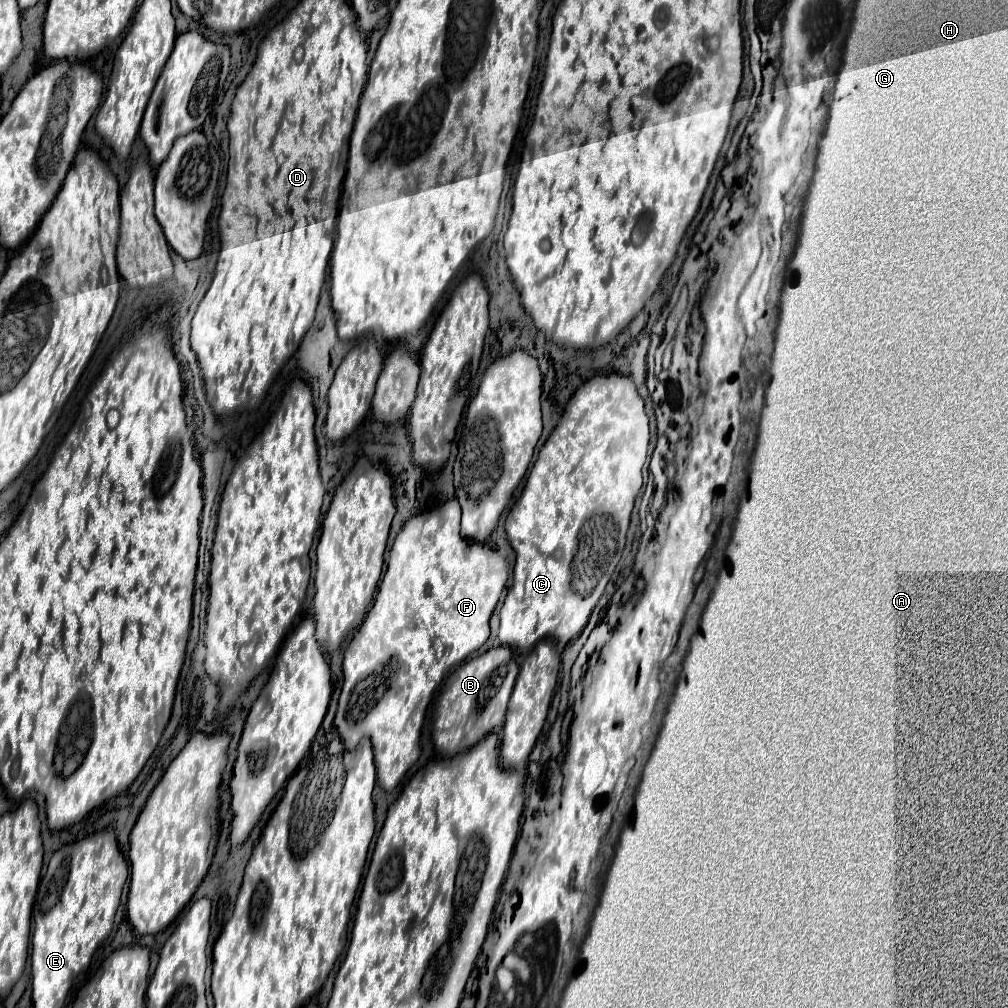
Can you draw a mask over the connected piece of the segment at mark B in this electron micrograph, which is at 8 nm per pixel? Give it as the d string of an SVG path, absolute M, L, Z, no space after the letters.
M495 647L479 657L461 663L453 673L449 673L437 697L433 723L435 747L441 755L453 757L461 751L467 751L485 735L503 727L507 701L511 697L517 671L519 667L511 657L511 649Z

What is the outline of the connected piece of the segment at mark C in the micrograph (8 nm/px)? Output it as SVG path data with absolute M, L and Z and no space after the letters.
M601 375L593 377L575 391L557 427L545 441L545 447L541 447L539 457L523 487L523 493L505 521L507 539L517 553L517 563L513 573L513 587L509 589L505 603L501 607L499 639L503 645L513 645L513 649L527 653L539 639L547 637L549 633L557 631L557 637L565 635L565 643L569 643L575 635L583 631L597 601L595 597L583 599L571 591L571 561L579 545L579 529L599 507L615 507L615 523L619 525L619 545L625 543L633 503L643 485L641 469L647 457L647 447L649 419L643 407L643 399L639 397L631 377Z

